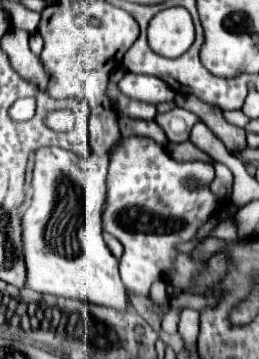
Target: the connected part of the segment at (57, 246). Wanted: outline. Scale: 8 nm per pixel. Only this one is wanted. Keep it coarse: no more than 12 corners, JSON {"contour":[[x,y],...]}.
{"contour":[[99,114],[87,158],[35,152],[27,286],[127,310],[101,236]]}

